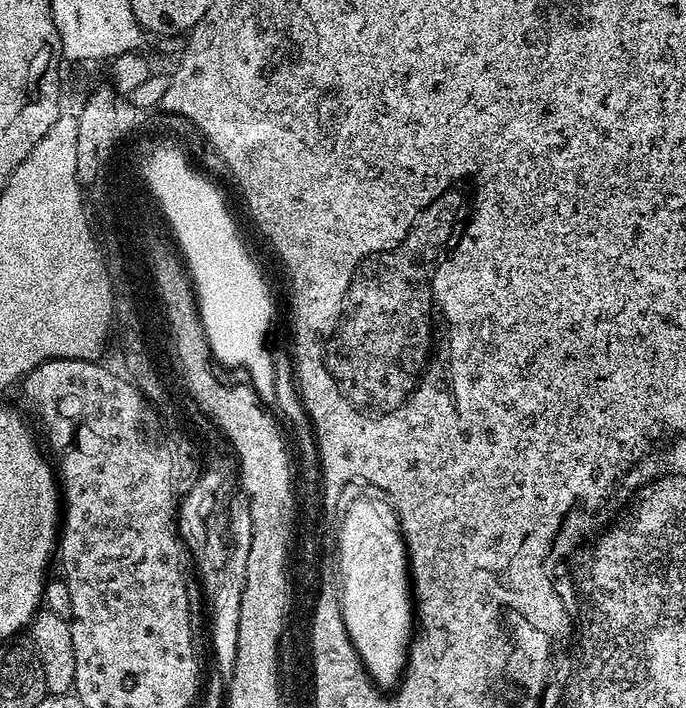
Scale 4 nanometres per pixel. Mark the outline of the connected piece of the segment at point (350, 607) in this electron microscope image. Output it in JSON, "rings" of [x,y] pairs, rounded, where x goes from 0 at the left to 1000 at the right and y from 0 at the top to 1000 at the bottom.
{"rings":[[[570,749],[564,757],[499,757],[488,753],[487,768],[496,773],[496,825],[493,846],[504,898],[525,927],[542,965],[560,975],[571,975],[586,959],[595,931],[595,911],[603,897],[603,847],[598,840],[595,775],[582,749]]]}

